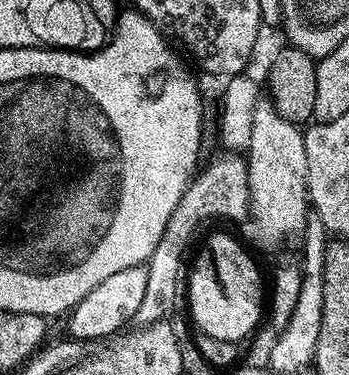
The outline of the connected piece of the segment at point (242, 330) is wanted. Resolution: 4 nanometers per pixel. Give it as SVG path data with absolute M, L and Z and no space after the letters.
M214 233L206 241L206 246L198 253L198 258L194 261L194 266L192 264L188 269L188 293L190 289L190 313L194 316L194 321L198 326L196 326L197 332L207 333L212 335L212 339L228 339L229 341L236 341L239 343L245 342L244 339L253 331L258 325L258 320L263 320L264 317L264 297L262 301L262 277L258 274L258 265L256 262L250 258L250 253L233 237L230 233Z

